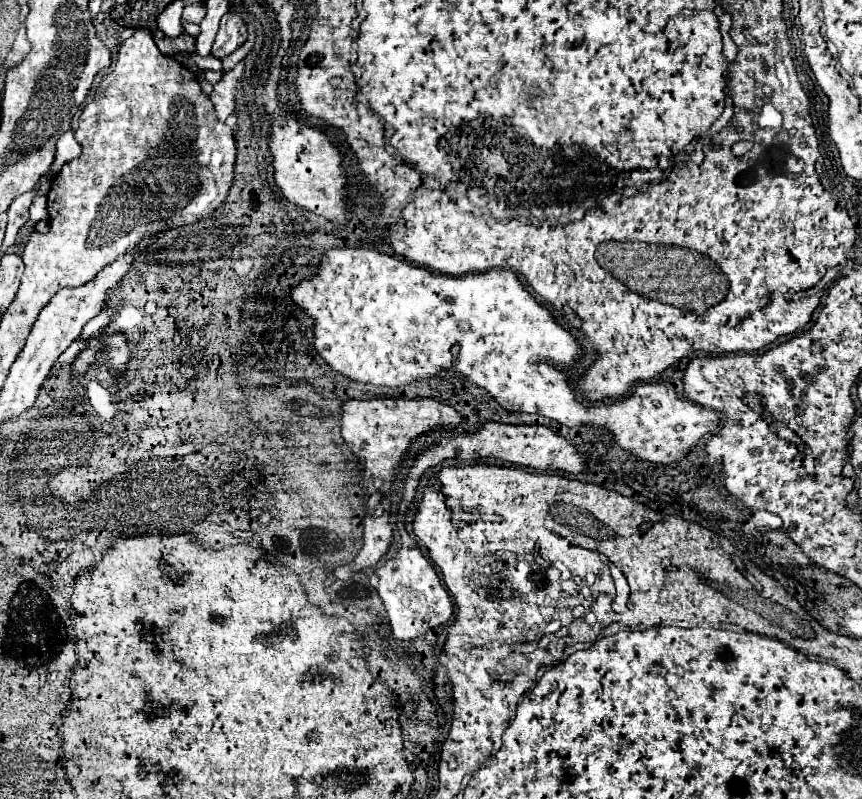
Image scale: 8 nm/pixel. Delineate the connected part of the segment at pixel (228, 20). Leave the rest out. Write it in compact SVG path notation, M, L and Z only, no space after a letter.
M226 12L222 16L222 22L220 22L220 30L216 34L216 42L212 46L212 56L216 58L226 58L230 56L238 46L242 46L248 38L248 32L246 32L246 26L240 18L238 12Z

